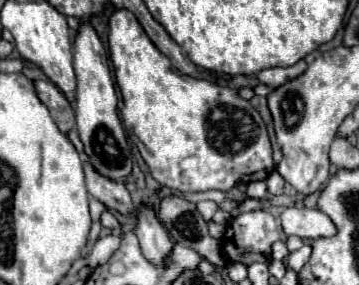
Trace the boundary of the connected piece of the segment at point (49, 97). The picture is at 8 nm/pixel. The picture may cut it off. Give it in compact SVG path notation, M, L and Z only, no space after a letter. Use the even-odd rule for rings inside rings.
M35 81L35 93L49 107L49 113L61 133L67 135L69 131L75 129L75 113L71 109L71 103L57 89L57 85L53 85L51 81Z

